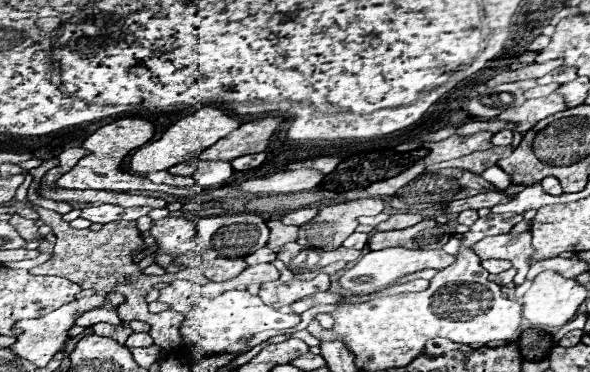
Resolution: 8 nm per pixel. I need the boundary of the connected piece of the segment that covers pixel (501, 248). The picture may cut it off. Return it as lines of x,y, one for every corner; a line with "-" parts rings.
530,230
514,236
514,234
500,234
492,238
484,238
474,246
474,252
486,260
486,258
500,258
512,262
512,266
518,270
514,276
514,284
522,284
526,280
526,272
530,268
528,258
532,254
532,244
530,244

